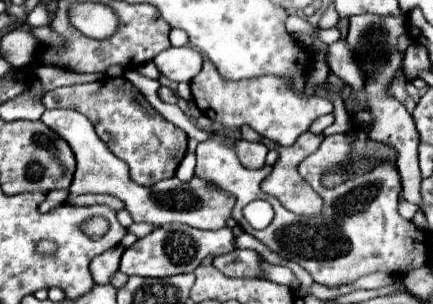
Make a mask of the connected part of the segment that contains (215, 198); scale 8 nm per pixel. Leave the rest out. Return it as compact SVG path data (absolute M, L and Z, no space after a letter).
M54 109L42 115L42 123L46 123L52 131L56 131L72 149L76 157L76 173L70 185L70 193L106 193L120 201L124 201L128 213L136 223L152 223L152 225L168 225L168 223L184 223L196 229L222 229L232 211L232 195L220 193L220 189L212 189L212 185L192 177L188 183L180 183L178 177L164 179L156 183L152 189L136 185L128 175L128 165L110 153L104 141L94 133L92 123L78 111L72 109Z

